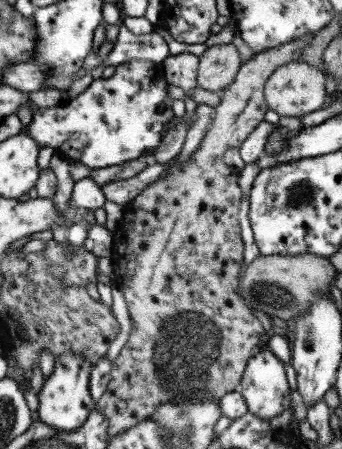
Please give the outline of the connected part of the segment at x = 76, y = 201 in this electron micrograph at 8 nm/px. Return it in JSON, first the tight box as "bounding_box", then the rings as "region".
{"bounding_box":[66,177,106,222],"region":[[[89,177],[75,182],[70,195],[70,207],[66,211],[66,219],[70,222],[76,220],[85,209],[103,208],[106,202],[103,190]]]}

